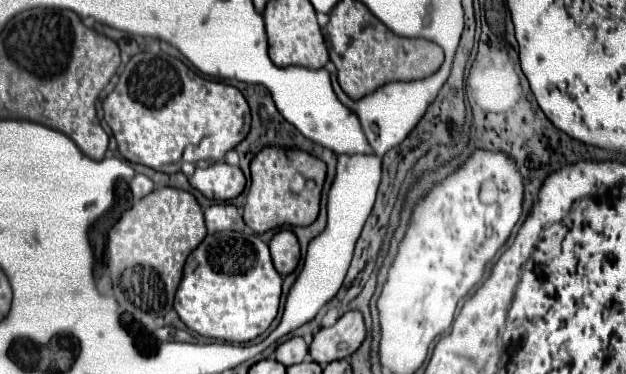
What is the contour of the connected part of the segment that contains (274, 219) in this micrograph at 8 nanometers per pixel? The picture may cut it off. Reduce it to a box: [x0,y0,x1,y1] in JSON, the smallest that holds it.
[244,149,326,233]

